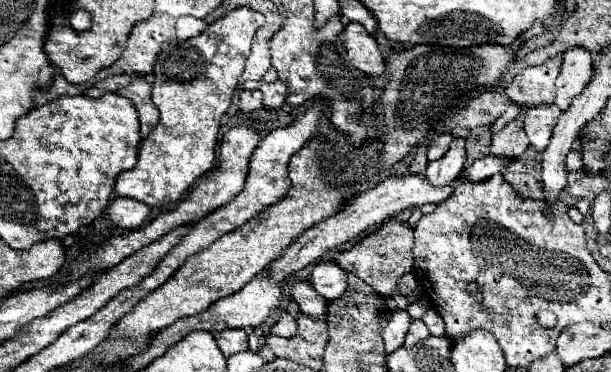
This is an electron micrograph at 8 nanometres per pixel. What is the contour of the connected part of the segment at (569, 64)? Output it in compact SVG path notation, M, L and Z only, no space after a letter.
M570 49L564 53L564 65L556 79L556 105L566 111L578 93L586 89L586 83L594 75L592 55L586 49Z

